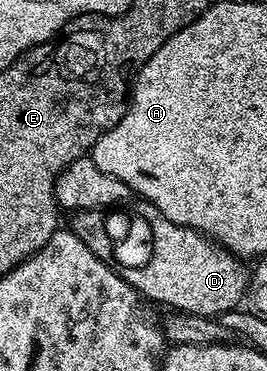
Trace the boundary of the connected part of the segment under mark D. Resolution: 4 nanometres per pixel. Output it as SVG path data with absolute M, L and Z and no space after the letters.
M138 201L134 215L145 221L151 232L151 252L143 264L123 264L113 247L112 264L129 285L149 299L178 312L215 318L234 311L249 288L244 264L228 249L215 245L200 232L171 222L149 201Z

